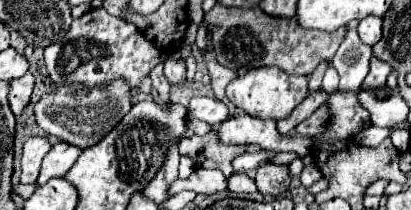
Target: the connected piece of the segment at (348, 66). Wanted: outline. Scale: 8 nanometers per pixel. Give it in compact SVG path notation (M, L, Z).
M348 30L344 42L340 44L336 56L330 62L340 74L340 90L352 90L352 92L360 90L360 84L368 74L370 58L372 58L372 46L364 44L358 38L356 30Z

